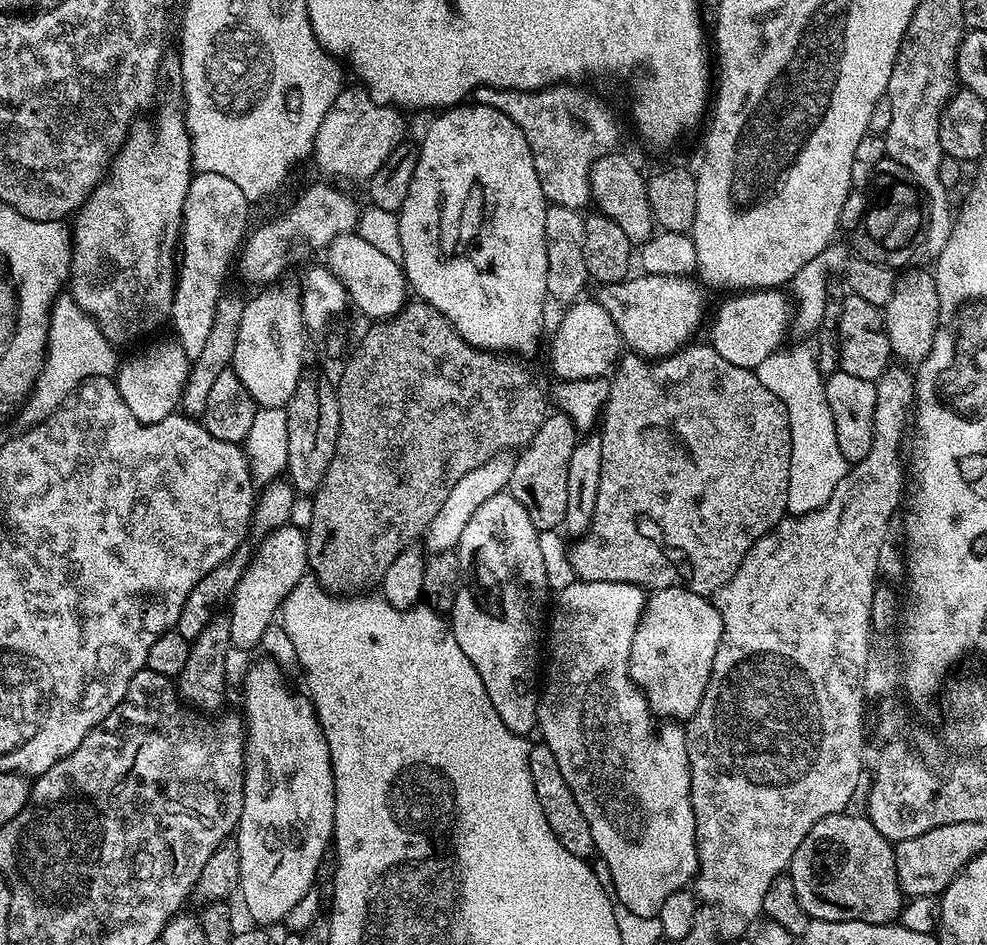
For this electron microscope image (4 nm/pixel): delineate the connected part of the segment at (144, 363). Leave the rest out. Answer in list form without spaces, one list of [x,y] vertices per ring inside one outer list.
[[[174,338],[169,340],[158,340],[140,351],[138,354],[130,357],[116,372],[116,388],[126,406],[129,406],[130,412],[134,414],[139,421],[144,424],[153,424],[161,421],[162,418],[171,415],[177,408],[176,404],[180,400],[181,394],[185,393],[185,380],[188,377],[191,368],[191,361],[188,355],[182,350],[179,341]]]

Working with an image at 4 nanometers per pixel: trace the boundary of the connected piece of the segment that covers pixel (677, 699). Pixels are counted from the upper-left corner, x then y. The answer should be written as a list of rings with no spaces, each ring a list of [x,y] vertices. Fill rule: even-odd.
[[[658,588],[647,597],[644,615],[634,630],[634,642],[630,646],[628,673],[648,699],[657,717],[672,722],[687,722],[698,710],[708,689],[714,666],[714,654],[722,642],[724,623],[720,612],[711,599],[694,594],[685,588]]]

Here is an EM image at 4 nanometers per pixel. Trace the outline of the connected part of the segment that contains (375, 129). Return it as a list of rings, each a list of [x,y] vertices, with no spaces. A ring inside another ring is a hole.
[[[345,86],[340,89],[334,106],[326,118],[322,118],[322,126],[318,126],[318,134],[311,150],[311,155],[316,156],[316,164],[324,175],[321,177],[345,185],[363,185],[376,173],[378,166],[390,158],[393,150],[406,140],[405,113],[390,104],[374,103],[363,86],[355,87]]]

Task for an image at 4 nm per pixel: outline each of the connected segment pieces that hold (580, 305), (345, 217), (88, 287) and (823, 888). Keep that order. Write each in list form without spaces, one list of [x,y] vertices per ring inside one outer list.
[[[584,298],[571,305],[563,313],[564,321],[552,336],[552,368],[556,371],[557,381],[599,379],[619,357],[618,348],[622,346],[620,333],[608,312],[596,300],[589,300]]]
[[[320,183],[324,184],[310,185],[285,216],[278,217],[273,224],[262,225],[256,233],[253,231],[245,239],[238,256],[238,268],[240,264],[242,279],[249,280],[252,284],[260,284],[263,280],[277,281],[274,279],[288,264],[288,255],[292,252],[292,240],[312,240],[314,247],[324,250],[331,240],[357,227],[361,209],[356,208],[355,198],[347,196],[343,192],[345,189],[335,183]]]
[[[176,114],[176,116],[160,116],[156,120],[156,129],[147,128],[146,125],[137,123],[134,128],[134,132],[137,132],[140,136],[135,136],[135,134],[129,135],[127,139],[123,141],[119,145],[120,153],[113,155],[110,160],[110,168],[112,164],[112,177],[107,180],[107,178],[101,179],[99,183],[93,187],[92,191],[88,193],[87,200],[84,201],[83,204],[80,205],[78,211],[75,213],[74,221],[76,220],[76,225],[73,223],[71,225],[70,231],[72,234],[72,267],[69,271],[68,278],[66,281],[67,287],[70,289],[70,293],[74,302],[81,307],[82,311],[87,314],[90,319],[94,321],[100,328],[102,334],[105,335],[105,338],[108,339],[109,343],[113,346],[120,346],[120,344],[128,344],[131,340],[136,340],[139,336],[144,336],[147,332],[152,332],[155,328],[160,328],[169,323],[171,314],[172,314],[172,298],[174,294],[174,290],[176,289],[176,270],[178,267],[178,245],[180,242],[180,229],[184,227],[184,203],[186,202],[186,194],[190,190],[190,182],[192,181],[194,175],[194,169],[192,167],[192,138],[188,134],[188,125],[183,117],[183,115]]]
[[[847,811],[835,812],[810,830],[802,838],[802,846],[794,850],[794,858],[789,862],[786,872],[792,877],[798,902],[813,920],[861,920],[867,924],[891,924],[899,917],[906,903],[904,891],[896,880],[896,850],[893,841],[887,840],[867,818],[867,815],[848,816]]]

